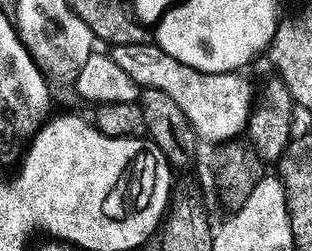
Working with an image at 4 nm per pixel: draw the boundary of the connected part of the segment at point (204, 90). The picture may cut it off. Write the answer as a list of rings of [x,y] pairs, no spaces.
[[[157,43],[132,47],[115,45],[112,56],[116,67],[125,71],[128,79],[138,84],[139,90],[155,89],[170,95],[203,142],[237,142],[247,132],[256,100],[253,87],[242,78],[241,72],[201,73],[172,59],[172,55],[164,52]]]

